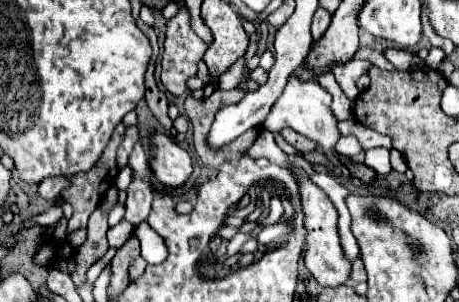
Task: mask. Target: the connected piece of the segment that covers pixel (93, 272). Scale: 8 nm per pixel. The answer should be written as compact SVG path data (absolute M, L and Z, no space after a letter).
M110 247L104 257L98 260L88 269L86 277L89 283L94 283L96 281L102 270L110 263L116 254L116 251L116 248Z

